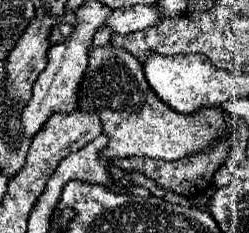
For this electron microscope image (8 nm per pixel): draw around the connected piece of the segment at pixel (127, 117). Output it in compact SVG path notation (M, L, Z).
M112 44L88 48L88 70L78 88L78 108L100 116L102 132L108 136L108 146L100 152L106 160L114 156L186 158L214 146L228 128L226 114L218 108L200 108L192 114L180 114L162 104L148 86L142 64L124 48L114 48Z

